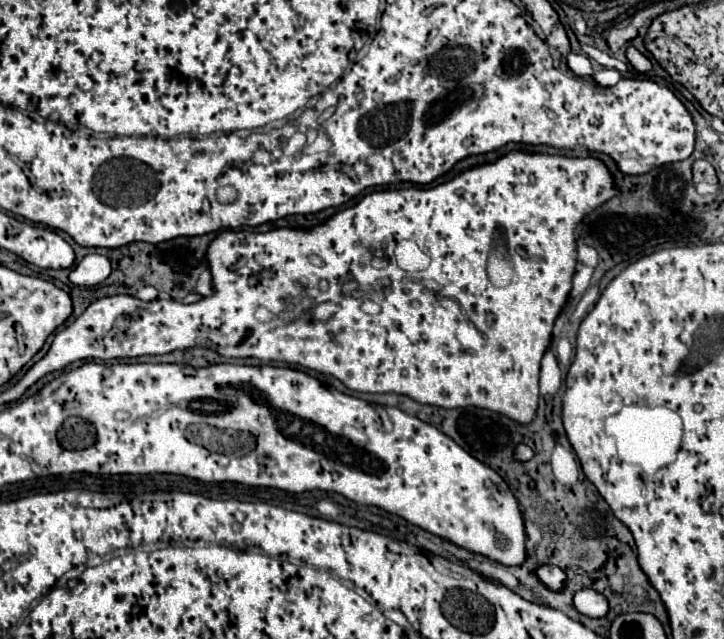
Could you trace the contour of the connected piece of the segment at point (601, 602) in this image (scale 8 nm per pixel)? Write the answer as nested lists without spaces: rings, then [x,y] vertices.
[[[583,588],[576,592],[573,603],[579,612],[590,616],[590,618],[600,618],[600,616],[604,616],[608,612],[606,598],[592,588]]]

